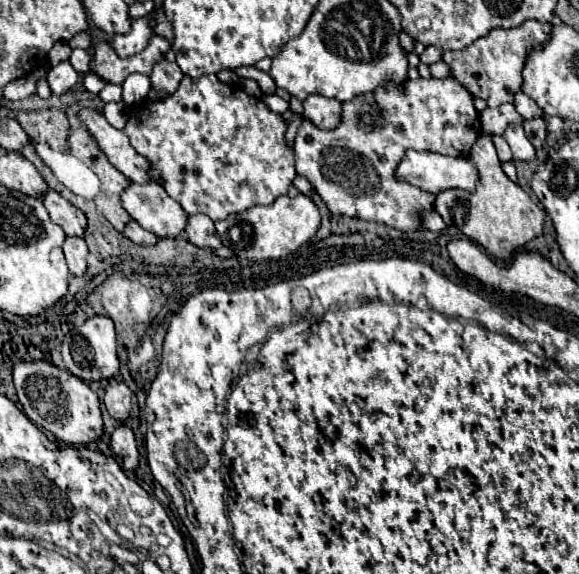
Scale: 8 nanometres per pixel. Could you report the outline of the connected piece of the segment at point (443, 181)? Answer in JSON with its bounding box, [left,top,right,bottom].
[396,150,478,194]

